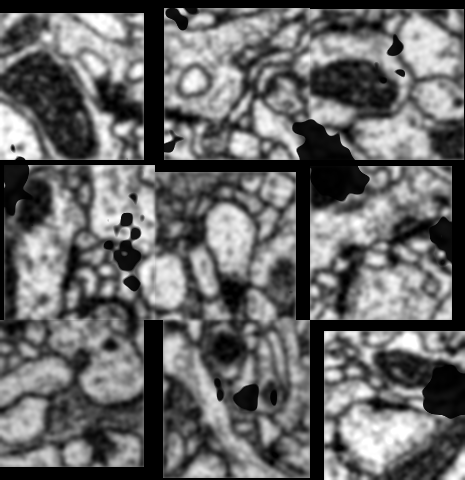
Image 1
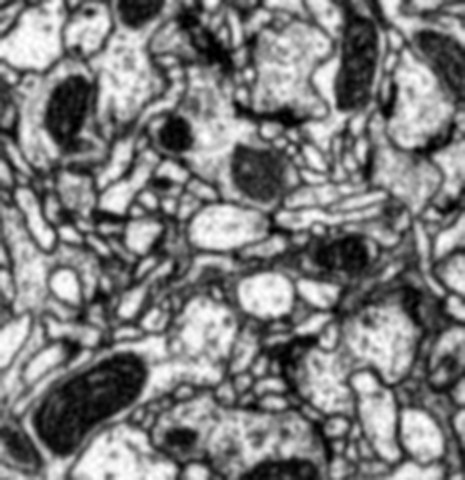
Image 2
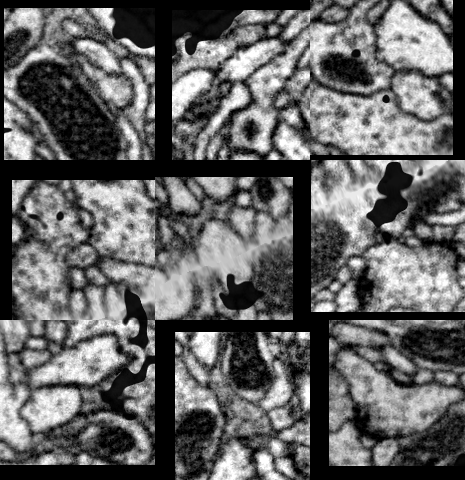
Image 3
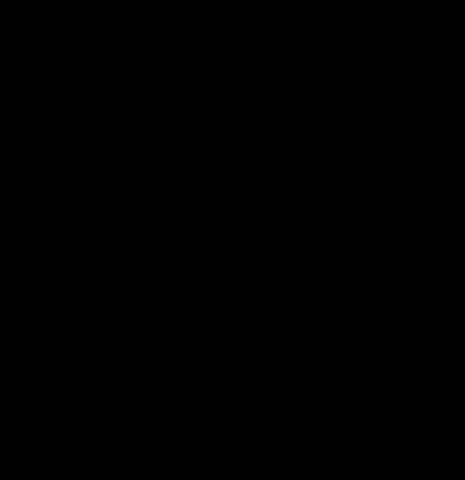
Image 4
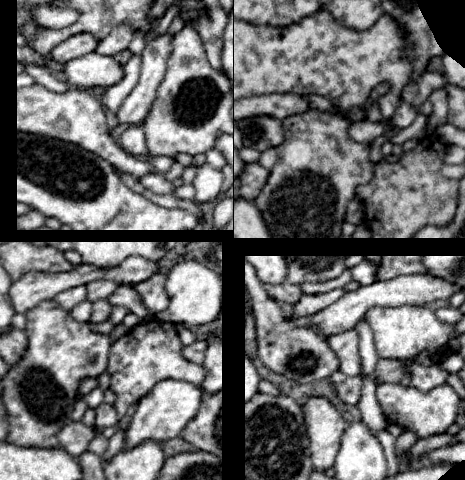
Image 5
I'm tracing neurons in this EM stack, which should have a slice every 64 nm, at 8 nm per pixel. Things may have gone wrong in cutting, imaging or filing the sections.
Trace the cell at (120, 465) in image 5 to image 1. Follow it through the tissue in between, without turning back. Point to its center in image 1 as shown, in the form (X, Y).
(26, 419)

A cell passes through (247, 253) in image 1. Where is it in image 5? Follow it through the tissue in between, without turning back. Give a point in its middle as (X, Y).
(244, 223)

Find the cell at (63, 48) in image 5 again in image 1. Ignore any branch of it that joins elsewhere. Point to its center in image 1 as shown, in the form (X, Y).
(203, 19)

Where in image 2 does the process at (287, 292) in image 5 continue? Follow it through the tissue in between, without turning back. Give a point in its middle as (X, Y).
(277, 244)

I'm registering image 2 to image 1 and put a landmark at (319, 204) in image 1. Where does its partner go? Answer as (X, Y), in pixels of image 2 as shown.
(193, 139)

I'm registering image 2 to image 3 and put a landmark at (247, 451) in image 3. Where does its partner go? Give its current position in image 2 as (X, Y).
(435, 255)

